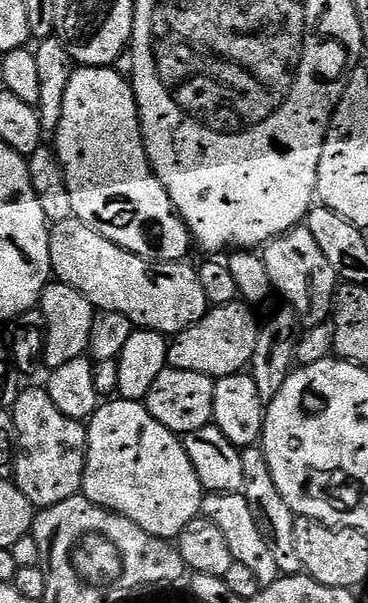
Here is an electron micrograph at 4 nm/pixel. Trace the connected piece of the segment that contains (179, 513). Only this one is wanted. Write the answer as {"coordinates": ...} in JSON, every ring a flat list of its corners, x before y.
{"coordinates":[[106,400,95,410,93,418,88,422,88,433,86,435,86,467,84,468,84,480,82,481,82,494,90,502,95,502,98,506,103,506,106,510,113,510,115,514,123,514,128,520,132,520,140,528,144,528,144,532,148,532,157,538,167,540,177,539,178,533,193,518,199,517,202,509,203,488,200,480,196,476,196,468,192,468,192,460,188,460,188,452,184,452,182,447,182,439,179,435,174,434,168,428,164,428,164,424,160,424,151,416,150,411,145,405,138,400]]}

